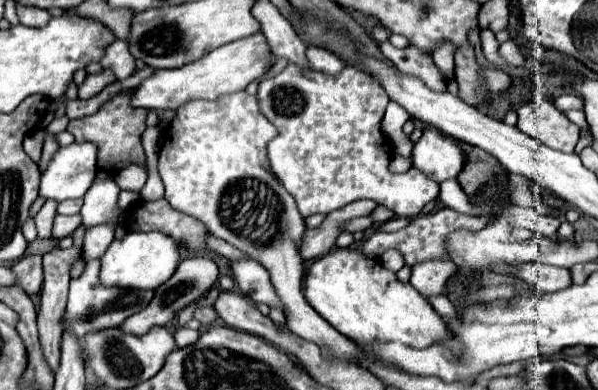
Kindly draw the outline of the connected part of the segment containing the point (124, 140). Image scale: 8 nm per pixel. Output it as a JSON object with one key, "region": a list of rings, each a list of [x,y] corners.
{"region":[[[119,93],[111,101],[107,101],[99,113],[83,119],[73,119],[69,121],[67,131],[75,135],[77,143],[91,141],[99,147],[99,157],[97,157],[97,167],[101,171],[107,171],[111,175],[119,173],[121,169],[129,167],[131,163],[145,163],[145,151],[141,145],[141,135],[147,129],[145,119],[147,119],[147,109],[139,109],[131,105],[131,93]]]}

